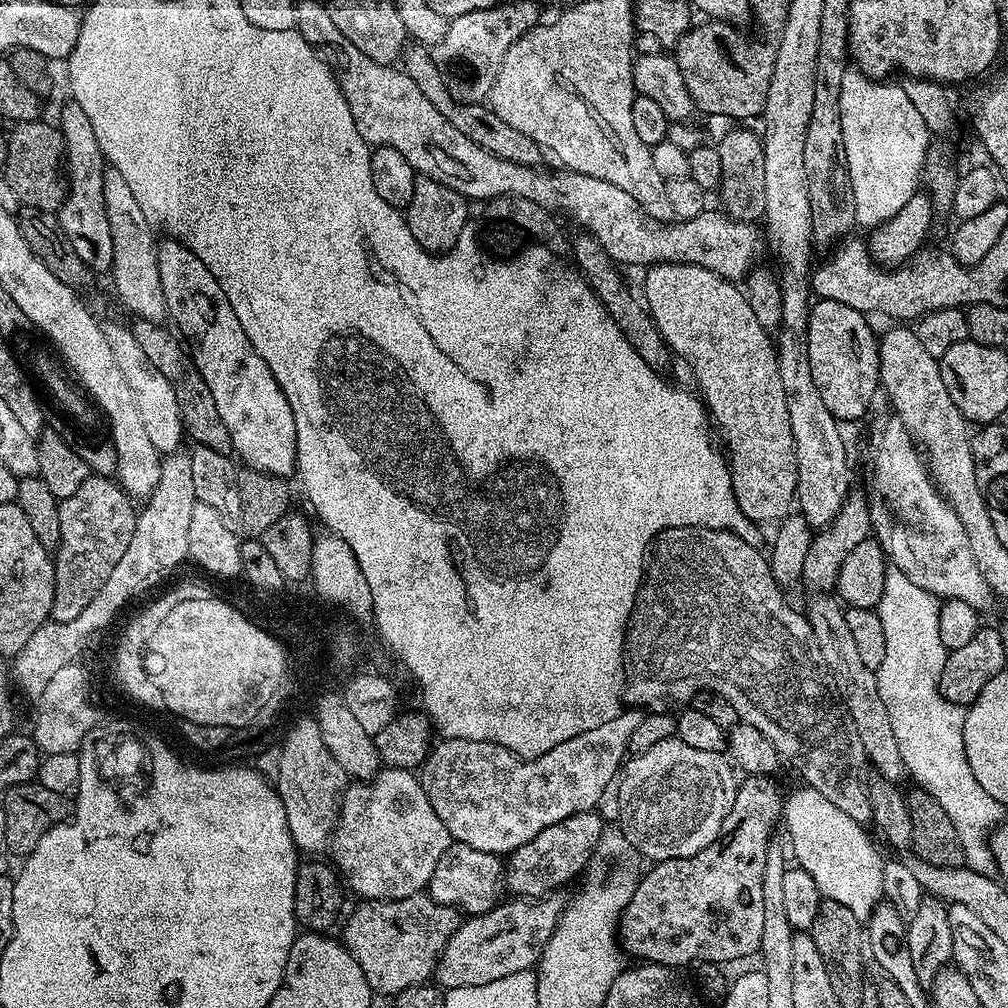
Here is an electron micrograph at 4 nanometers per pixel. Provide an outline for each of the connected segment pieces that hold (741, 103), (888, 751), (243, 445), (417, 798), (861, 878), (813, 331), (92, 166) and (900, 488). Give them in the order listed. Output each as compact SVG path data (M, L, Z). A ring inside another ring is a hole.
M709 19L704 23L708 24L697 23L690 28L674 49L693 105L708 116L726 114L734 122L752 122L748 120L763 117L770 80L774 78L776 44L755 40L722 20Z
M816 594L811 598L813 600L809 602L808 608L806 607L806 615L814 630L814 642L818 642L818 650L822 650L822 658L826 658L828 672L833 678L840 699L844 701L844 709L847 710L854 722L854 730L858 730L858 738L862 738L867 763L874 768L876 766L876 770L887 780L900 782L900 779L905 779L906 769L902 754L898 750L898 738L894 738L894 726L890 726L890 714L886 710L886 702L882 702L882 694L878 694L876 674L870 670L870 666L862 663L862 658L854 643L854 637L850 635L850 630L846 626L845 609L842 607L841 601L832 594Z
M175 238L161 239L156 257L162 290L166 294L168 316L173 320L171 323L178 329L179 335L190 345L192 360L198 366L202 378L206 378L206 386L210 386L210 394L218 406L222 423L226 430L230 430L232 452L236 456L240 455L249 468L257 468L275 476L291 477L291 472L293 475L297 471L294 410L290 410L290 402L286 402L286 394L272 377L270 366L266 366L258 350L254 350L246 338L246 330L242 330L242 322L238 322L238 314L234 314L234 306L230 306L226 294L222 294L222 286L218 286L214 274L210 274L202 258L198 258Z
M385 767L371 780L345 787L330 853L339 875L360 898L397 900L427 889L442 854L452 843L442 819L430 806L419 775L407 768Z
M801 787L793 796L787 797L782 813L782 824L788 827L791 855L800 856L799 867L805 868L818 882L823 899L842 902L860 921L871 920L884 896L882 870L885 857L880 856L875 842L864 833L865 825L838 810L818 790Z
M817 299L808 309L808 361L810 374L814 374L814 386L818 386L818 394L822 394L822 402L826 402L826 410L835 416L837 421L863 421L868 407L872 404L876 392L880 388L880 346L877 333L872 333L868 325L869 317L865 313L854 310L850 306L842 306L842 302Z
M68 102L60 112L58 127L64 136L67 180L66 195L58 213L59 229L68 237L70 246L74 246L74 254L78 254L93 273L107 273L114 258L114 238L110 234L110 218L106 216L106 198L102 192L104 151L98 146L94 126L90 126L90 118L86 118L82 106Z
M891 418L880 424L868 440L868 460L872 463L872 473L868 476L866 495L871 508L872 531L875 539L884 547L884 555L898 569L902 570L916 586L933 592L944 600L961 600L978 610L985 610L992 604L992 587L982 576L982 570L974 560L974 550L970 548L970 538L962 518L954 514L951 506L944 501L944 495L936 487L936 481L912 435L899 419Z

